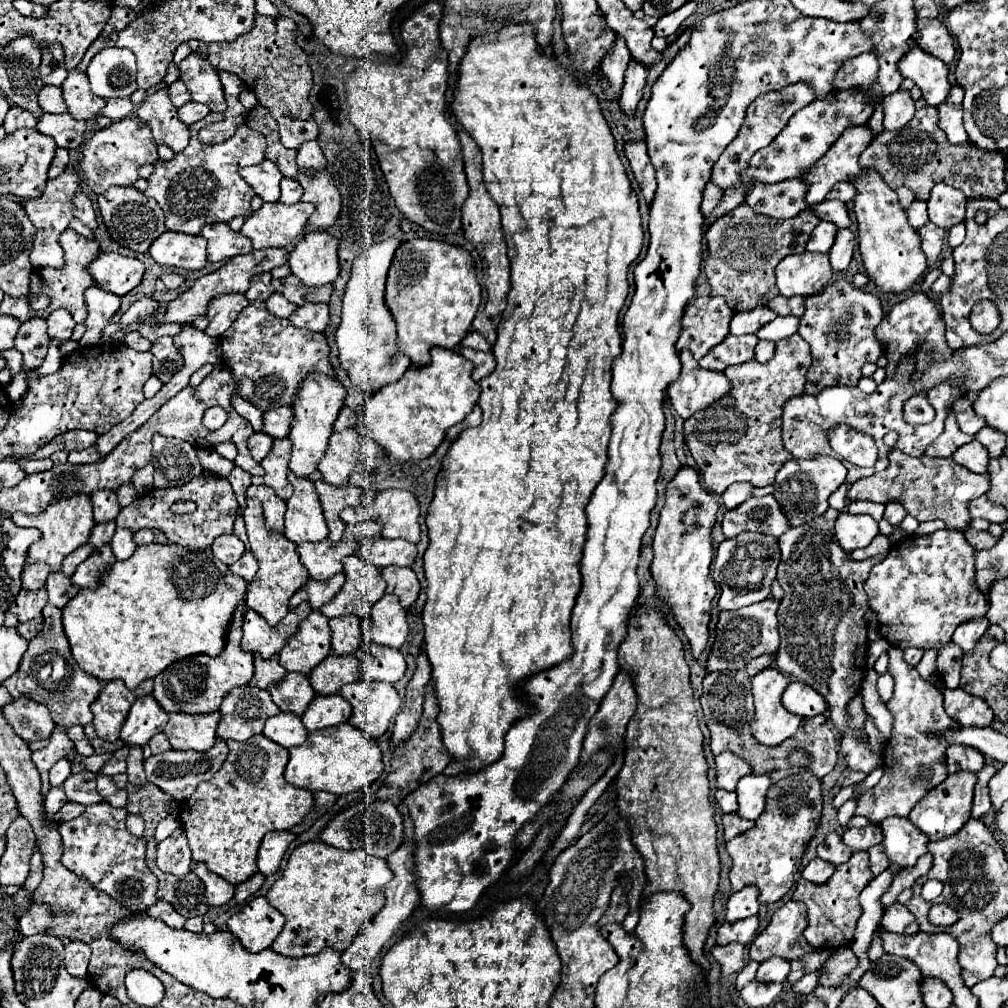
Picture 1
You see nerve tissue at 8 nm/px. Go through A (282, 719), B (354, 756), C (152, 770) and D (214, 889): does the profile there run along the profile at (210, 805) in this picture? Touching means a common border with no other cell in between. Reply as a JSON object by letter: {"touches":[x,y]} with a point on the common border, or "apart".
{"A":{"touches":[274,741]},"B":{"touches":[292,783]},"C":{"touches":[213,776]},"D":{"touches":[215,873]}}

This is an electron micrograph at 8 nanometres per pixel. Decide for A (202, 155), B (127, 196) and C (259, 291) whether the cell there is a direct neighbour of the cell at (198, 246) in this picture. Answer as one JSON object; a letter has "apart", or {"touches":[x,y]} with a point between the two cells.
{"A":{"touches":[182,232]},"B":{"touches":[156,239]},"C":"apart"}

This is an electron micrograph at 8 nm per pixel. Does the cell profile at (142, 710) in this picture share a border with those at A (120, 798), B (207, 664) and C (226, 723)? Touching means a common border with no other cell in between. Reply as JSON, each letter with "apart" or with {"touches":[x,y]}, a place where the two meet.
{"A":"apart","B":{"touches":[159,703]},"C":"apart"}

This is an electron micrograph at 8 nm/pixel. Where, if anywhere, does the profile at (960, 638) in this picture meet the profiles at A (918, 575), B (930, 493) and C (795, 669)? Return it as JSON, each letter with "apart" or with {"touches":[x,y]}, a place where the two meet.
{"A":{"touches":[962,624]},"B":"apart","C":"apart"}

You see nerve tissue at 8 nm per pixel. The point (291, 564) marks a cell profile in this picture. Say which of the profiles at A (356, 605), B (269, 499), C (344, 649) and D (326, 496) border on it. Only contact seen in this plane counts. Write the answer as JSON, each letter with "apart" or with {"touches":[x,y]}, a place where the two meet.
{"A":"apart","B":{"touches":[264,515]},"C":"apart","D":"apart"}

